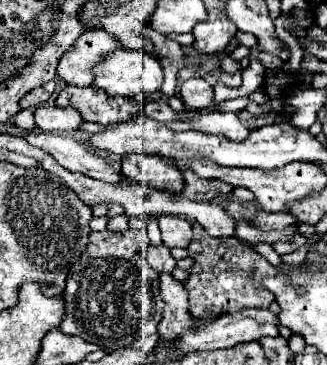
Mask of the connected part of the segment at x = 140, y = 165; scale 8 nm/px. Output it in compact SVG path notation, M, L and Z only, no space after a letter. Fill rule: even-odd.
M124 155L122 175L130 177L132 181L138 181L140 185L148 185L154 189L170 189L174 193L180 193L184 187L176 163L160 155Z

